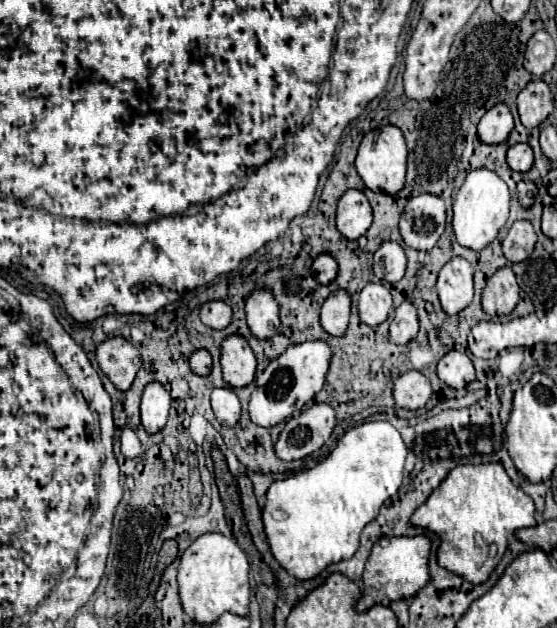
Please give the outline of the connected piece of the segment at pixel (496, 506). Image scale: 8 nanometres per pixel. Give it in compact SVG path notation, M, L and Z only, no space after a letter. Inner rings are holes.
M478 464L454 468L440 488L414 512L412 524L436 532L442 538L438 562L450 572L472 584L482 584L502 560L508 548L508 536L520 528L536 526L534 502L520 486L512 484L502 464ZM490 544L498 546L496 558L490 558Z

